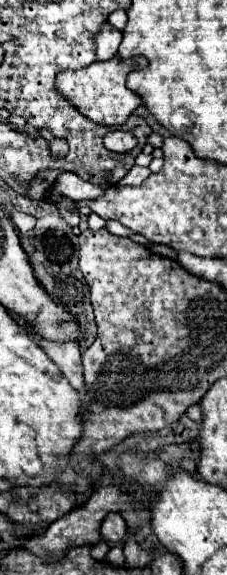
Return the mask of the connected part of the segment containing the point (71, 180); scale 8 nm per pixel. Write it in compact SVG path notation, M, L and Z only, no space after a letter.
M61 173L57 177L53 189L65 197L99 197L99 195L103 195L101 187L91 185L89 181L83 181L75 173Z

